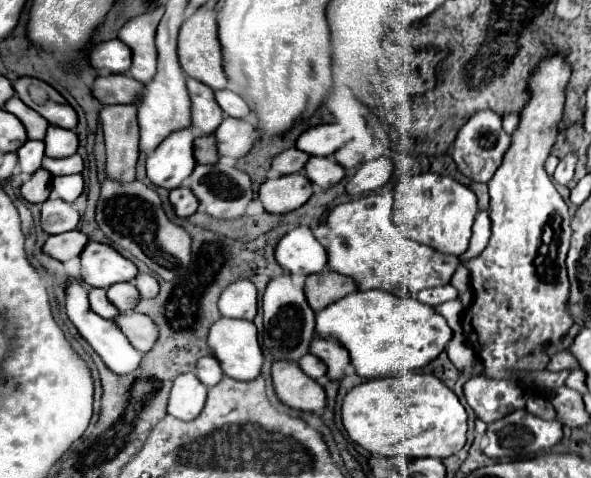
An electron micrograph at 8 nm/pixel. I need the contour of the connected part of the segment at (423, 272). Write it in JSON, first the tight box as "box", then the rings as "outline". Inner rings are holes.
{"box":[328,191,458,299],"outline":[[[392,191],[370,193],[368,197],[336,205],[328,213],[328,265],[340,275],[354,277],[362,291],[382,289],[400,297],[414,299],[422,289],[450,283],[450,277],[458,267],[458,257],[440,253],[428,245],[402,237],[390,219],[392,199]]]}

